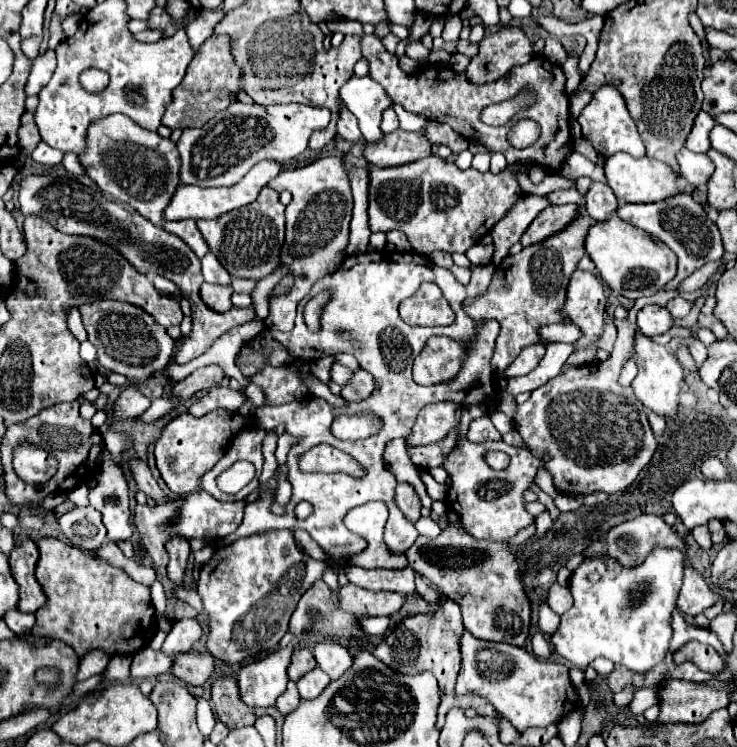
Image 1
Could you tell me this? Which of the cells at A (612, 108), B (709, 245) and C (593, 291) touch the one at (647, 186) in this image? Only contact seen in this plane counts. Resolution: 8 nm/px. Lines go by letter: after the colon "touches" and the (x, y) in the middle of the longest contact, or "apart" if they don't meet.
A: touches (625, 153)
B: touches (650, 202)
C: apart

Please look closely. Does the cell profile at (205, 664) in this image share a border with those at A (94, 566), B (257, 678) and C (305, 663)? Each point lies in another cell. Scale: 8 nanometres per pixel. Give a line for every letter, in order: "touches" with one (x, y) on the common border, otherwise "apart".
A: apart
B: apart
C: apart

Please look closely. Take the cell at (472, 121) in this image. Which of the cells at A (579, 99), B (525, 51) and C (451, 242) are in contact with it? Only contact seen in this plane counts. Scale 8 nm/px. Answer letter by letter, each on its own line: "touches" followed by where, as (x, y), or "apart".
A: touches (569, 105)
B: touches (499, 76)
C: touches (516, 163)

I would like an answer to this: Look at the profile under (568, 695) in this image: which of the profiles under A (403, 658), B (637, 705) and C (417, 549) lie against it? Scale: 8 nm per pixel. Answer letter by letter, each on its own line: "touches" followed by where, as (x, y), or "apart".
A: touches (469, 693)
B: apart
C: touches (491, 640)

